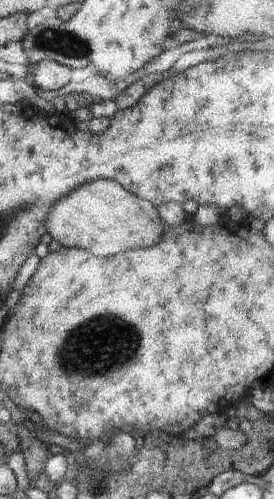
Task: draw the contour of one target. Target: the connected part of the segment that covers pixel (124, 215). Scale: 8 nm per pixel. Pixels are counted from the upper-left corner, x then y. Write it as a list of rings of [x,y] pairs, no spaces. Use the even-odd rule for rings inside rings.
[[[113,180],[89,182],[57,200],[45,221],[49,235],[62,247],[87,250],[99,257],[154,246],[161,239],[164,225],[148,201],[129,193]]]

